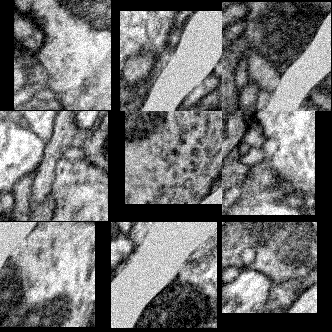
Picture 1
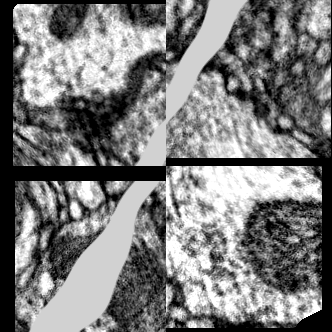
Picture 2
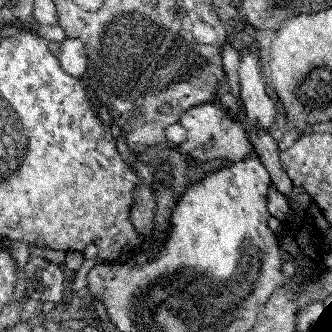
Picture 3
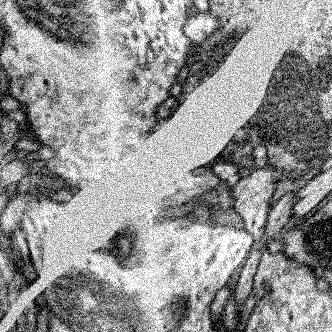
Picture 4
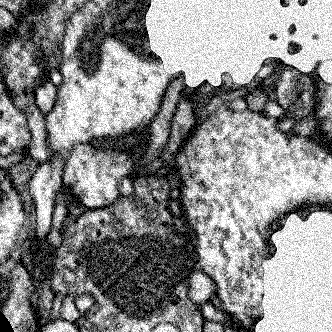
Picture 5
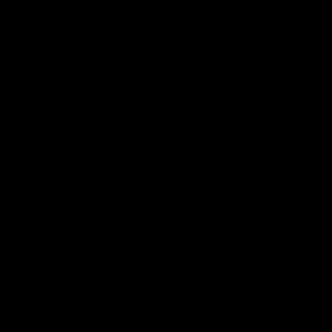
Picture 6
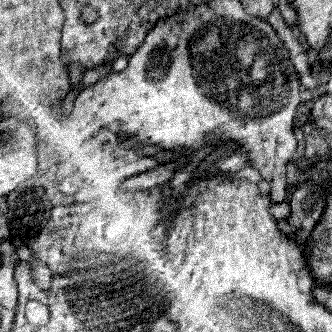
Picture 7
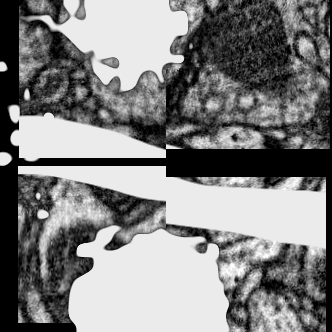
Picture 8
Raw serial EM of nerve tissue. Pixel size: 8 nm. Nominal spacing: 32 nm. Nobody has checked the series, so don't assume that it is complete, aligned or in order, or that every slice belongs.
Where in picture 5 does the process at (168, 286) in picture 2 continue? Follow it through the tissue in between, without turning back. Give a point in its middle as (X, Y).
(200, 288)

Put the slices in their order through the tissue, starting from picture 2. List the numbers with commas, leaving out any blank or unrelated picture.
2, 4, 1, 3, 5, 8, 7

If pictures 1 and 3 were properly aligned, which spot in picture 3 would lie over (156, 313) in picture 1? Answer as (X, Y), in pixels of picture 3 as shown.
(118, 63)

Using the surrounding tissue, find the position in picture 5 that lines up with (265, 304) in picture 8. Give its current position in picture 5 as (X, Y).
(13, 135)

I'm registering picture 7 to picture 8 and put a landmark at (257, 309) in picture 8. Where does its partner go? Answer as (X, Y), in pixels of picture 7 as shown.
(60, 77)

